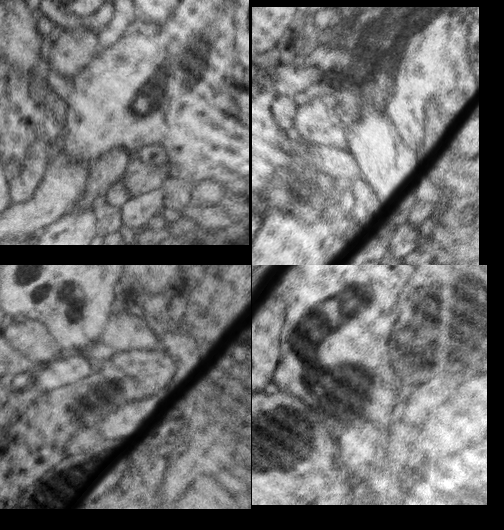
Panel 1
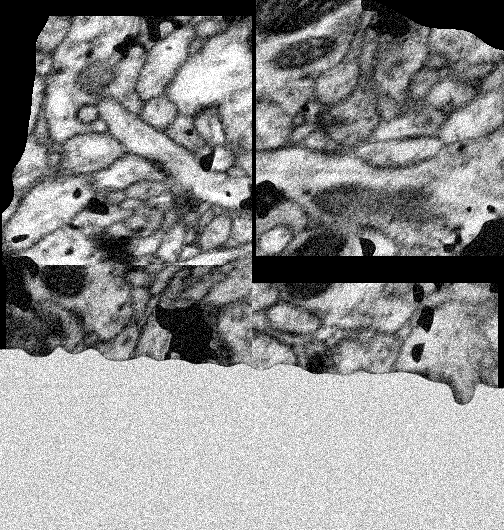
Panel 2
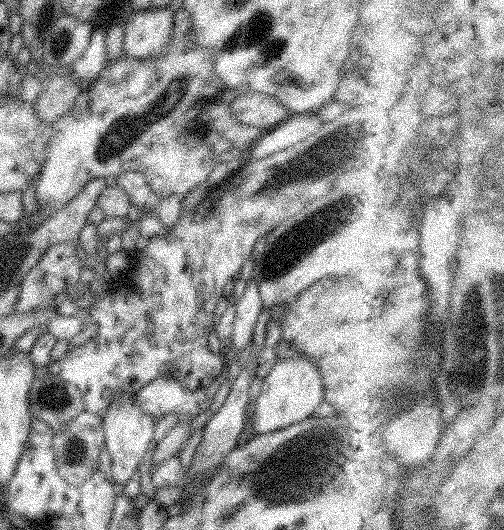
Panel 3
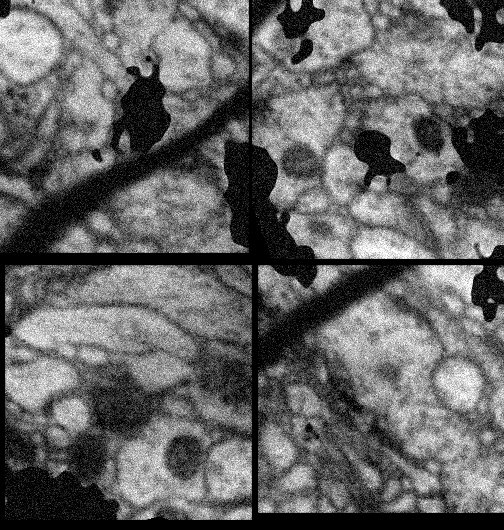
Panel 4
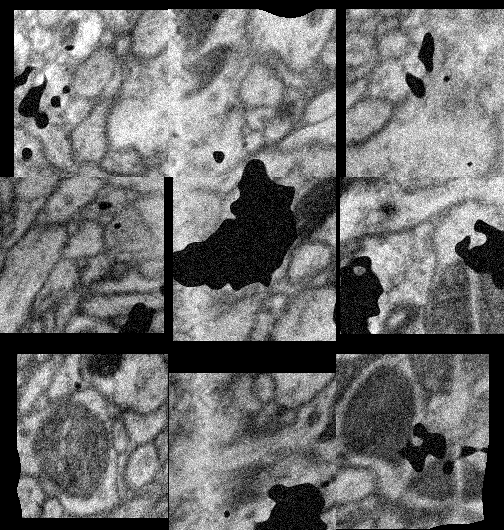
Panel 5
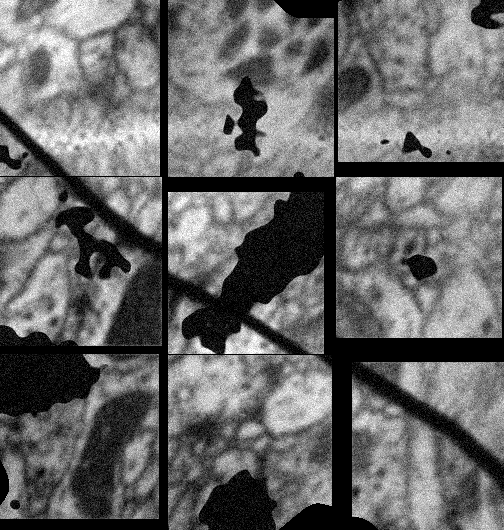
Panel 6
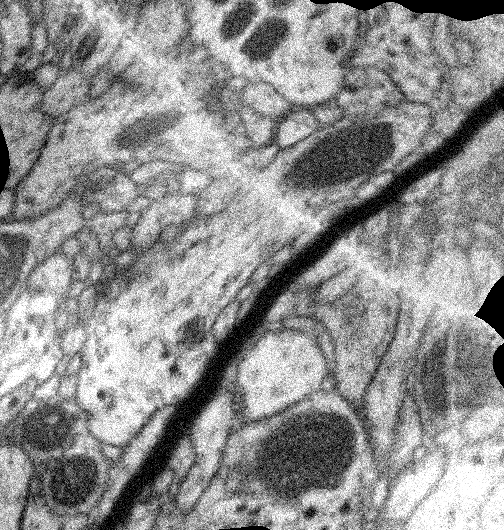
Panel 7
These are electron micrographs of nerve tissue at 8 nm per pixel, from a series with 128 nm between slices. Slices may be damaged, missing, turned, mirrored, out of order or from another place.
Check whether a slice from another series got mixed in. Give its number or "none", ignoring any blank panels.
4

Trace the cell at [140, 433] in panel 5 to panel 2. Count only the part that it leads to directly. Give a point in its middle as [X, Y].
[121, 352]

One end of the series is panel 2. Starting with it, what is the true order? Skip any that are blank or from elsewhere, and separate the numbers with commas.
2, 5, 1, 3, 7, 6

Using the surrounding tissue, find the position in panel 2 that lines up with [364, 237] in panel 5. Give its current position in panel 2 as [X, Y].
[340, 334]

